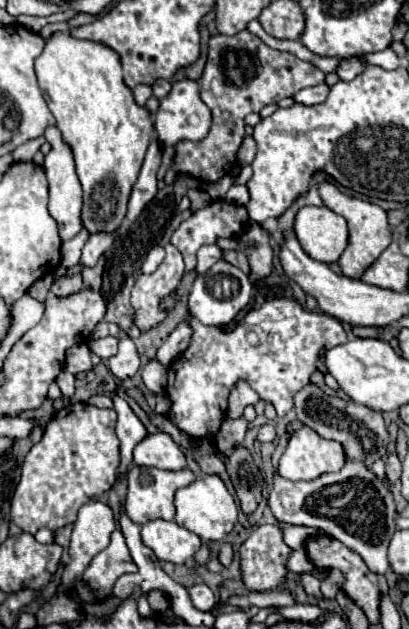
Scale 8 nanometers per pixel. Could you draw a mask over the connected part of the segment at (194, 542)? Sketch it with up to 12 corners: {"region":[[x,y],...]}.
{"region":[[175,521],[145,523],[141,539],[159,561],[193,559],[203,545]]}

